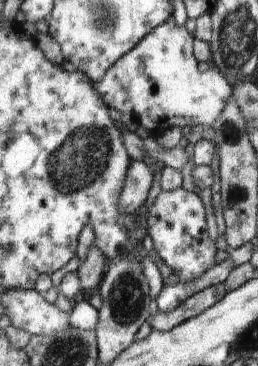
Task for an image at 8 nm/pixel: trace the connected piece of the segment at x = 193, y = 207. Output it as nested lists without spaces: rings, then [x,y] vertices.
[[[182,187],[161,191],[150,208],[147,233],[159,258],[179,276],[182,283],[201,276],[215,264],[215,239],[210,212],[203,207],[197,192]]]

